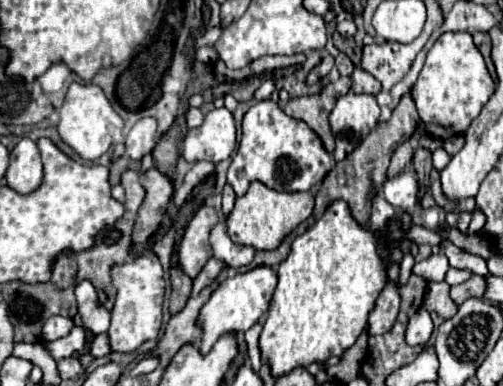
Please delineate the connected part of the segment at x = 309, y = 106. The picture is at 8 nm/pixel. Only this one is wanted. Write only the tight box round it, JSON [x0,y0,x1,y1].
[284,85,338,151]

